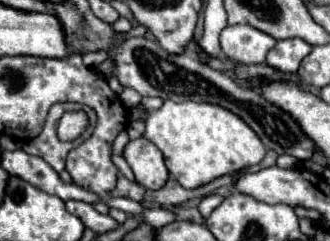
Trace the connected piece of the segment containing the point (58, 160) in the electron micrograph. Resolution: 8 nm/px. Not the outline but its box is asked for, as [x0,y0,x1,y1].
[23,102,84,171]

